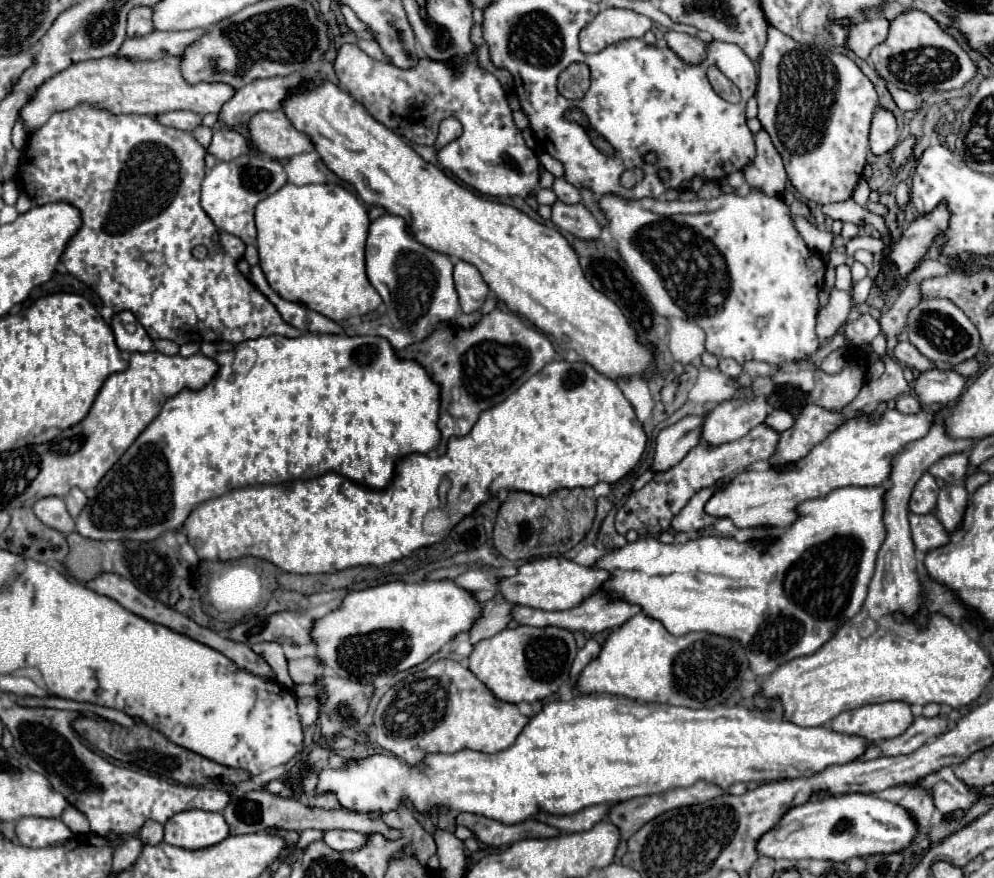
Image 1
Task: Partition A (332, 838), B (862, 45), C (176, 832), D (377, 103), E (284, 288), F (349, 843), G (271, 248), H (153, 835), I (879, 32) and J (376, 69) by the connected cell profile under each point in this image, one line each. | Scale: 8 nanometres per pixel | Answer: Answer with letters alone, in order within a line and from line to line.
A F
B I
C
D J
E G
H

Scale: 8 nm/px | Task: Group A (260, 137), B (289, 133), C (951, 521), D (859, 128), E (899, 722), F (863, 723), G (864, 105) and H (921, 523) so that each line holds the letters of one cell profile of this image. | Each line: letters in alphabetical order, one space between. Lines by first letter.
A B
C
D G
E F
H

